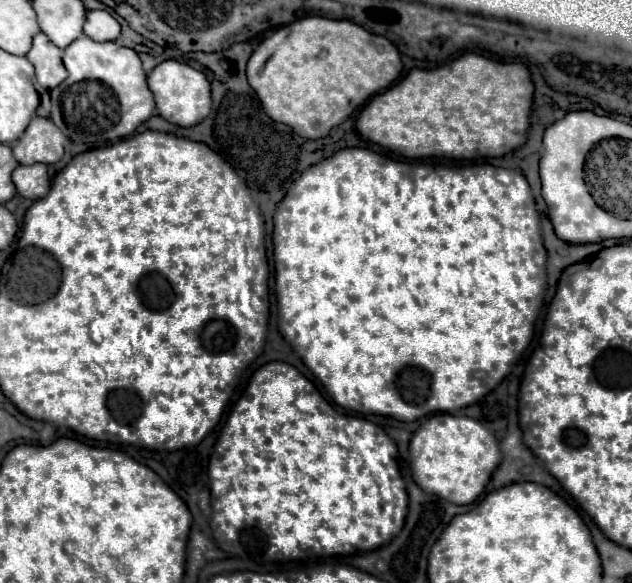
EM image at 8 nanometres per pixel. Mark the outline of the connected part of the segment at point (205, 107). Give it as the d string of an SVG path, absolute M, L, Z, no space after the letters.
M162 61L148 75L148 85L150 85L150 91L154 93L158 113L174 125L192 127L192 125L200 123L202 119L206 119L210 113L210 107L212 107L210 83L202 71L196 71L186 63Z

